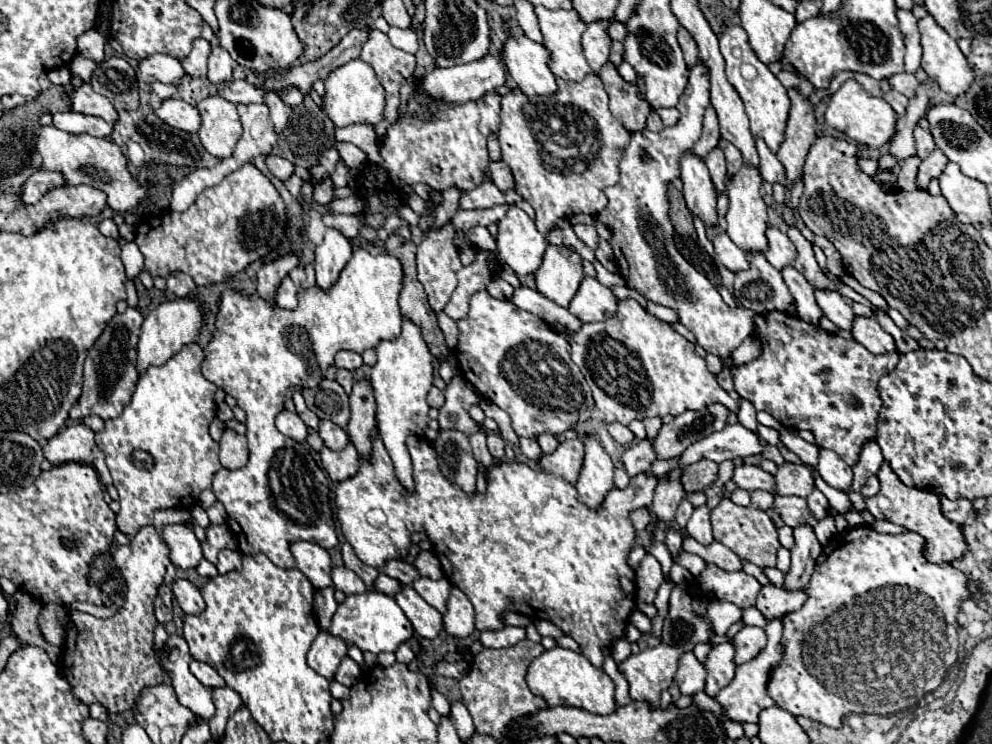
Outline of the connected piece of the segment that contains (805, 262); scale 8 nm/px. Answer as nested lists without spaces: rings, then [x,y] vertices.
[[[791,227],[787,235],[791,237],[791,241],[795,243],[795,247],[797,247],[797,251],[799,251],[793,267],[795,267],[799,273],[803,273],[803,277],[805,277],[815,289],[833,289],[833,291],[837,291],[837,285],[821,271],[821,267],[819,267],[819,263],[817,263],[817,259],[815,259],[815,255],[813,255],[811,243],[799,233],[799,229],[797,229],[797,227]]]

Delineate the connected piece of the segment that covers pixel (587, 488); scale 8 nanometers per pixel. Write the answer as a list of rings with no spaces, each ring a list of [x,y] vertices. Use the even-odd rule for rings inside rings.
[[[585,435],[583,443],[585,443],[585,463],[575,487],[579,501],[595,511],[601,507],[605,495],[615,487],[613,485],[615,465],[597,439]]]

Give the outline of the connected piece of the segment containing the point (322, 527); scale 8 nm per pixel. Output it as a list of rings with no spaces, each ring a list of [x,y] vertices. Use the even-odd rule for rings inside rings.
[[[353,249],[353,257],[351,261],[345,265],[343,273],[339,275],[339,281],[329,289],[329,291],[321,291],[319,287],[311,287],[307,291],[301,291],[299,293],[299,307],[295,311],[287,311],[287,309],[281,309],[277,305],[271,305],[267,301],[263,301],[259,295],[253,295],[253,297],[243,297],[241,293],[237,291],[225,291],[221,295],[221,305],[219,305],[219,313],[217,313],[217,331],[215,331],[215,337],[213,341],[205,347],[205,363],[203,363],[203,375],[213,381],[217,387],[223,387],[227,395],[233,395],[239,403],[239,407],[245,411],[245,437],[249,441],[249,463],[241,469],[235,469],[235,471],[229,471],[229,469],[219,469],[215,475],[213,475],[213,493],[217,495],[217,499],[223,503],[225,511],[227,511],[227,527],[231,529],[231,533],[235,535],[237,539],[237,545],[239,545],[239,551],[245,553],[245,555],[257,555],[257,553],[263,553],[267,555],[277,567],[281,569],[293,569],[295,567],[295,559],[293,559],[293,553],[289,549],[289,545],[293,541],[311,541],[311,543],[317,543],[319,547],[323,549],[331,549],[337,545],[337,533],[335,533],[335,521],[333,521],[333,511],[331,511],[331,505],[329,505],[329,479],[327,479],[327,473],[315,463],[315,459],[311,457],[309,449],[307,447],[301,447],[297,441],[291,441],[289,437],[285,437],[283,433],[277,431],[275,427],[275,415],[279,411],[285,409],[285,397],[287,397],[287,391],[293,389],[293,387],[315,387],[315,385],[321,385],[321,381],[325,379],[325,371],[333,365],[333,357],[337,351],[341,349],[349,349],[349,351],[355,351],[355,353],[363,353],[365,349],[371,349],[371,347],[377,347],[379,341],[393,341],[399,337],[401,333],[401,309],[399,309],[399,293],[403,289],[403,267],[401,267],[401,261],[393,255],[377,255],[373,257],[371,253],[367,253],[365,249]]]

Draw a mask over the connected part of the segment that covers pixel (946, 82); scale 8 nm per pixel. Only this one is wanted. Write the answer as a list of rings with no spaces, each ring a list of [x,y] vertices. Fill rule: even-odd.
[[[927,15],[925,19],[919,21],[919,31],[921,31],[921,45],[923,45],[923,61],[921,61],[921,67],[925,69],[925,73],[929,77],[933,77],[937,81],[937,85],[945,93],[949,93],[951,97],[959,97],[959,95],[967,93],[967,89],[973,83],[973,69],[969,67],[967,57],[957,47],[957,41],[951,39],[947,35],[947,31],[941,29],[931,15]]]

